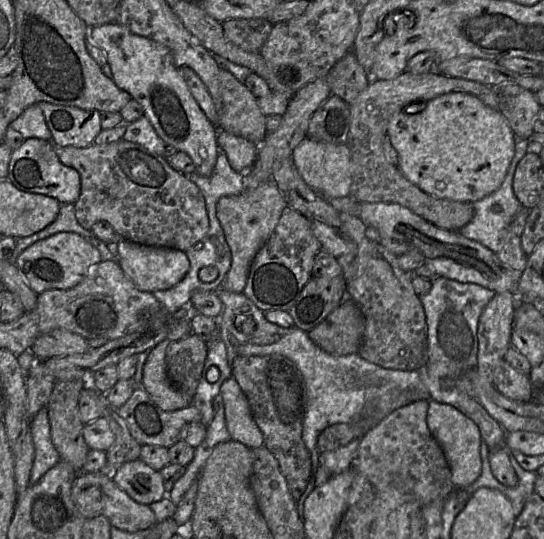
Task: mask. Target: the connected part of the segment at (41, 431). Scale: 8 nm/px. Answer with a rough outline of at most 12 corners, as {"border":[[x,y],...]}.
{"border":[[47,406],[31,419],[35,455],[30,485],[61,460]]}

